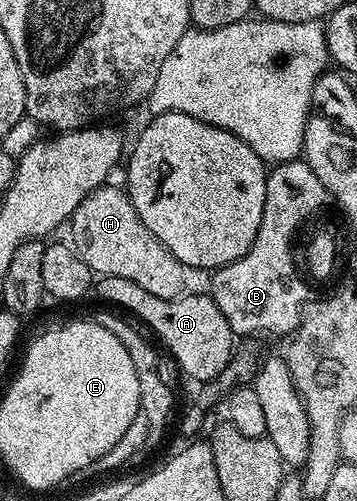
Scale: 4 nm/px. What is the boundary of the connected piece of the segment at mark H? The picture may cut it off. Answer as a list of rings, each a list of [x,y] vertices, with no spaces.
[[[105,185],[94,189],[78,205],[72,215],[71,246],[86,261],[86,265],[97,276],[126,277],[126,281],[134,281],[134,285],[146,289],[146,293],[154,293],[154,297],[178,299],[185,294],[184,274],[186,268],[146,225],[142,225],[142,217],[134,209],[128,199],[128,192],[123,186]]]

